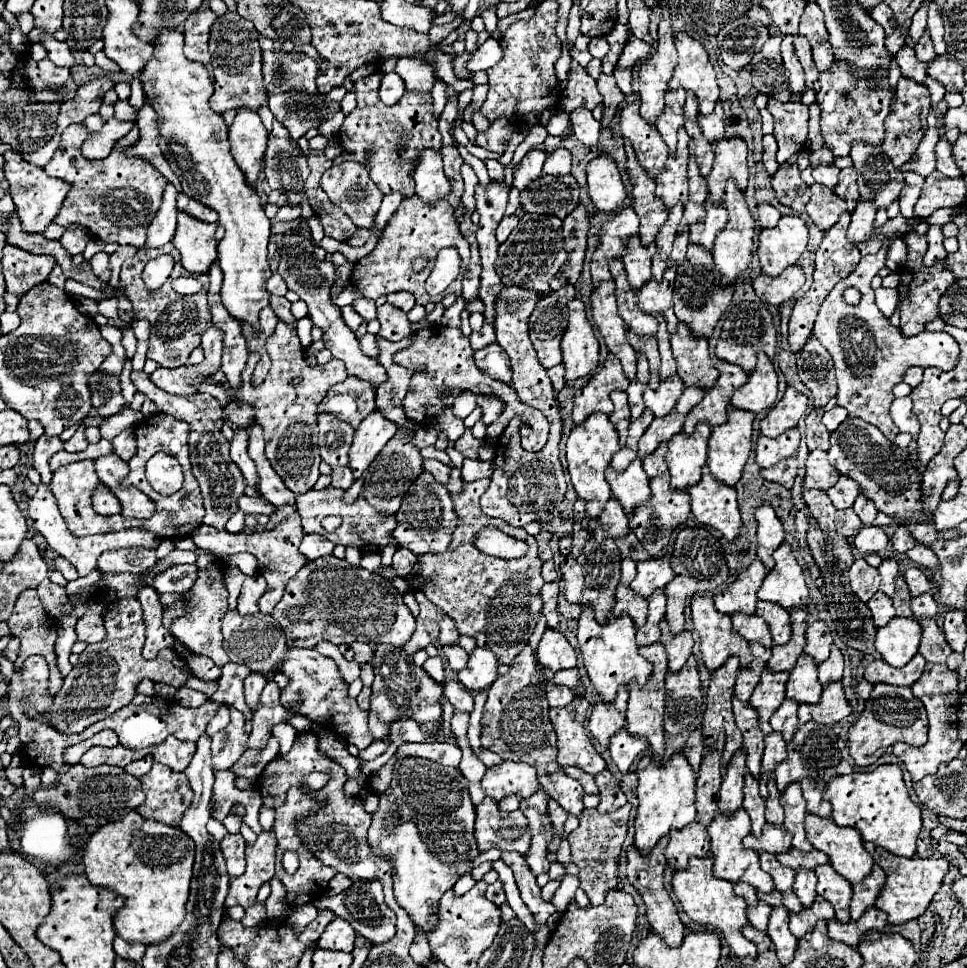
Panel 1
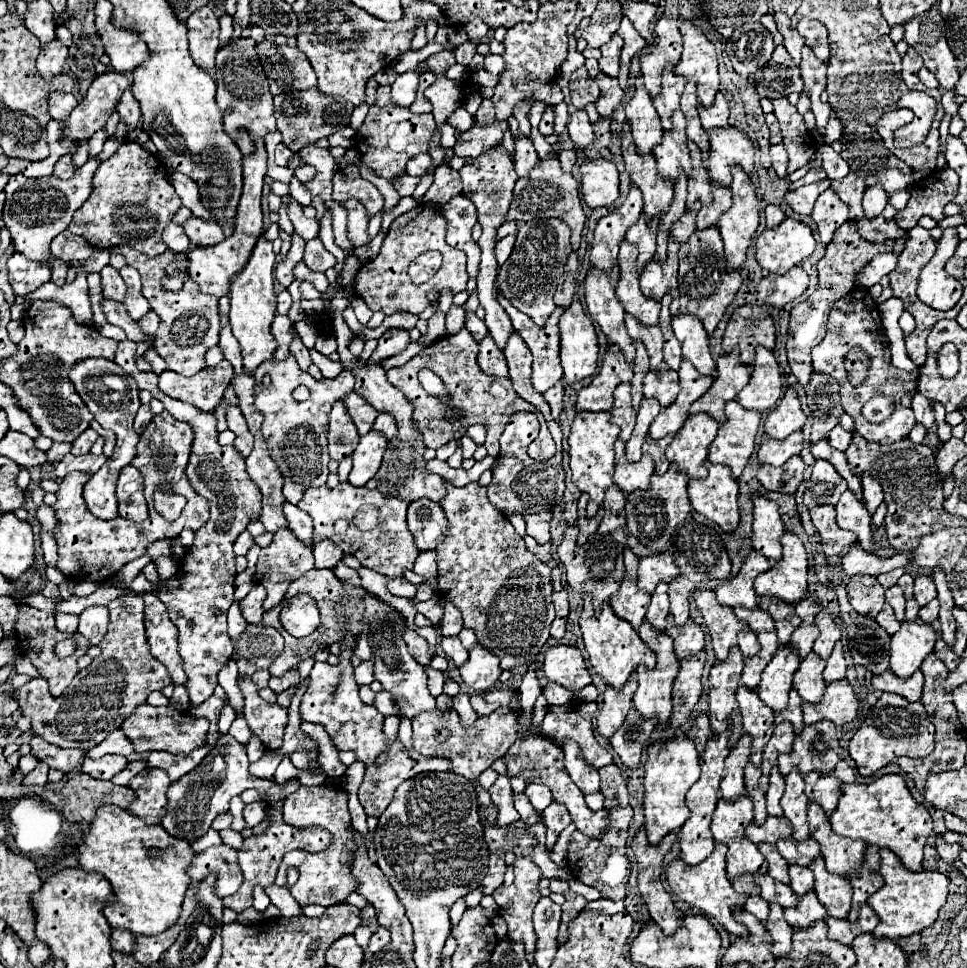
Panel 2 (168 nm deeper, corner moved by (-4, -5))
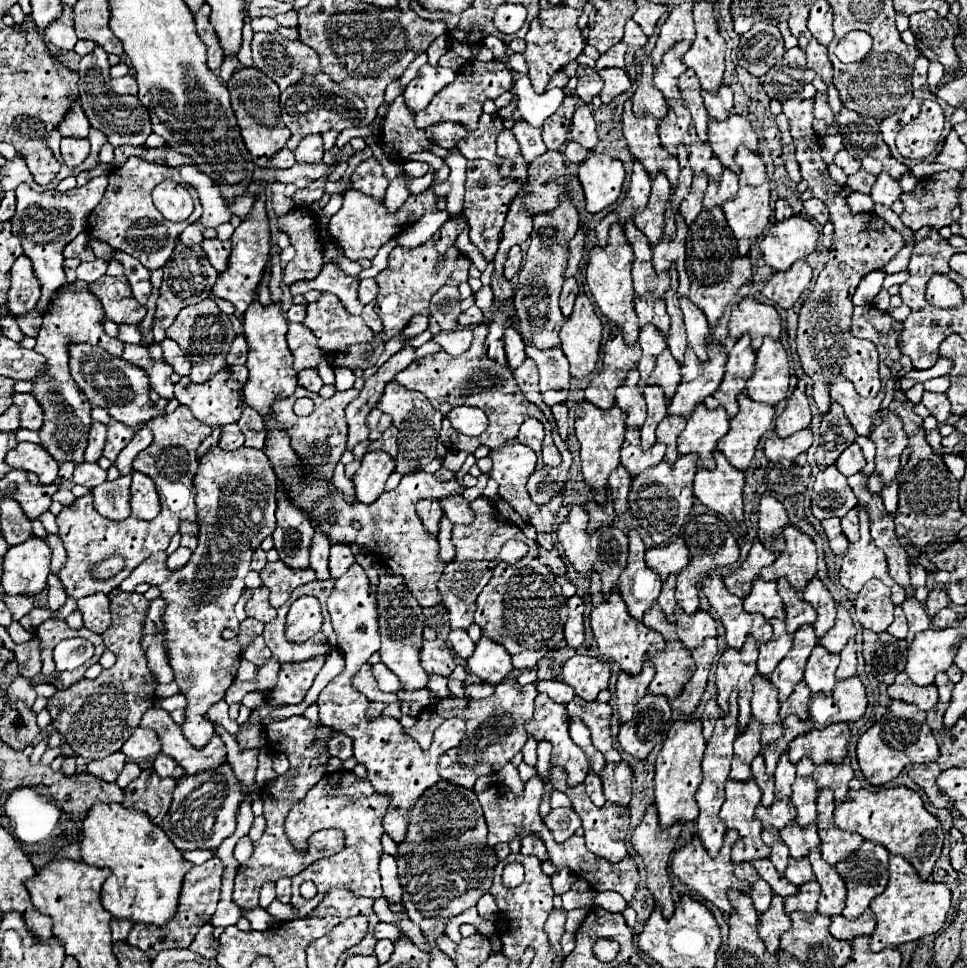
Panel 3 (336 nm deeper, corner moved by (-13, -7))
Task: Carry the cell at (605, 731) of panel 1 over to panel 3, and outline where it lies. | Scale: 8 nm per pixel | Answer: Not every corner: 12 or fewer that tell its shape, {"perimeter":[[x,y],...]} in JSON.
{"perimeter":[[654,666],[638,676],[618,676],[616,706],[622,724],[632,720],[634,706],[646,694]]}

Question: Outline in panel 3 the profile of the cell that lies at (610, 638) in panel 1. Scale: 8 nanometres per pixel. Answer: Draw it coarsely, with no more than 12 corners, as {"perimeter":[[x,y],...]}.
{"perimeter":[[618,590],[593,606],[602,658],[640,674],[662,636],[628,614]]}

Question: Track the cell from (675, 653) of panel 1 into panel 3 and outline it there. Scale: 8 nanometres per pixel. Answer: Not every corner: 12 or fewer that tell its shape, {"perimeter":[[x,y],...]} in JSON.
{"perimeter":[[676,608],[676,634],[688,650],[716,636],[708,612]]}

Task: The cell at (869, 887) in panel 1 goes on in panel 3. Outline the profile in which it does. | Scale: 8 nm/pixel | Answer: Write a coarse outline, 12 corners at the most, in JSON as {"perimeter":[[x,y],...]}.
{"perimeter":[[864,842],[836,864],[848,888],[844,918],[856,920],[888,884],[882,844]]}

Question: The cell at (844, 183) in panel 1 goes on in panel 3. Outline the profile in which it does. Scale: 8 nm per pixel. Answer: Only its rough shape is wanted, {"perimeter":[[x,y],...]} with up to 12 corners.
{"perimeter":[[866,170],[848,176],[846,186],[868,194],[876,178]]}

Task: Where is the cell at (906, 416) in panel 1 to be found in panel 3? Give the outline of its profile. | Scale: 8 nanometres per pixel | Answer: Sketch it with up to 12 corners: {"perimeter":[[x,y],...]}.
{"perimeter":[[924,392],[922,404],[938,420],[950,416],[950,402],[944,394]]}

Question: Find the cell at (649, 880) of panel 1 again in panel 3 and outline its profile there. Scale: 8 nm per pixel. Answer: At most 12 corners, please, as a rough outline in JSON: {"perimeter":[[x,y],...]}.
{"perimeter":[[656,806],[632,832],[634,850],[646,864],[646,886],[674,914],[668,860],[680,824],[660,828]]}

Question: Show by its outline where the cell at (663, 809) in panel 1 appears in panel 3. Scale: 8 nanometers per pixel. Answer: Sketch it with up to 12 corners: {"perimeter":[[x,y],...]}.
{"perimeter":[[700,720],[674,722],[656,758],[662,828],[698,818]]}

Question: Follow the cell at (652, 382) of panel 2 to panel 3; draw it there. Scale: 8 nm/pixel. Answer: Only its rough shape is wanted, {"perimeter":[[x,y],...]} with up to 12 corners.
{"perimeter":[[664,350],[648,384],[672,398],[682,376],[678,362]]}

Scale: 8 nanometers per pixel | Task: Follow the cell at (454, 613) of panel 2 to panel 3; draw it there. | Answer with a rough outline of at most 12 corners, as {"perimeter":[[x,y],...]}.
{"perimeter":[[450,562],[438,590],[450,628],[474,622],[494,562]]}

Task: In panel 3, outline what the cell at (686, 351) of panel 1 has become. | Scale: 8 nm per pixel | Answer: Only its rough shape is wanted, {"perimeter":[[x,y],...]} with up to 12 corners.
{"perimeter":[[680,298],[688,346],[708,360],[710,326],[700,308]]}

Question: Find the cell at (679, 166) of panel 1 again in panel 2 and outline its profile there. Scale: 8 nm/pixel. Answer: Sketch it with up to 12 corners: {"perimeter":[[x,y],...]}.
{"perimeter":[[671,116],[673,128],[653,148],[663,178],[691,172],[685,116]]}

